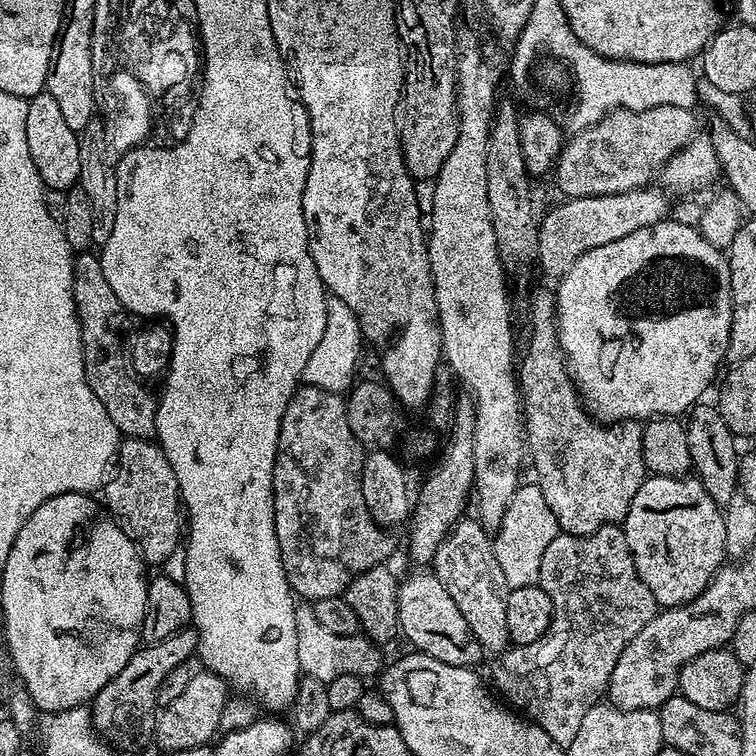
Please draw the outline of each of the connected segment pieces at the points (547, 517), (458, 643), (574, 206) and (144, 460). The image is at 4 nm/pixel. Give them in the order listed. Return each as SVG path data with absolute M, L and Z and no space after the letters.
M517 490L514 494L500 527L494 532L498 566L502 566L502 574L506 574L509 589L539 584L542 554L546 554L546 546L550 546L552 539L558 535L556 519L543 494L539 490L524 491Z
M416 570L399 581L400 589L400 627L406 639L412 643L415 651L425 652L430 658L438 658L438 662L446 662L450 666L472 668L486 656L480 647L480 640L474 638L474 630L462 618L462 610L454 606L454 598L442 586L435 571Z
M645 186L605 196L578 196L565 199L565 204L550 209L545 216L543 213L540 220L536 251L538 265L540 264L546 275L553 278L566 275L577 258L594 250L594 246L618 242L618 238L626 238L626 234L634 234L634 230L654 226L669 219L668 199L669 193L660 186Z
M133 436L121 439L114 457L114 471L103 485L103 492L102 500L107 511L118 521L120 529L134 541L145 565L163 566L166 558L170 558L170 554L174 554L174 550L181 547L180 487L159 443Z

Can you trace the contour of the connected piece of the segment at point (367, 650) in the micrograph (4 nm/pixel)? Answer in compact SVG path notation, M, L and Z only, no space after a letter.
M300 604L295 610L295 630L298 631L298 662L301 673L328 683L342 674L350 673L361 678L375 677L386 664L383 649L362 634L338 635L324 629L315 617L311 605Z

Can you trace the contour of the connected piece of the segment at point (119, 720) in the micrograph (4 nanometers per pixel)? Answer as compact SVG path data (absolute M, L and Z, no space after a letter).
M189 626L182 629L178 634L170 634L170 638L162 638L162 642L144 644L137 648L130 658L130 662L126 662L126 666L122 666L122 670L118 670L118 674L114 678L110 678L110 682L106 682L106 686L102 686L102 690L98 690L98 694L92 699L90 715L92 726L97 733L107 743L120 750L134 747L139 740L144 740L147 736L149 739L156 726L158 715L156 695L158 694L158 686L162 686L162 678L166 678L166 674L170 674L170 670L174 670L174 666L191 661L191 656L193 659L197 655L199 646L200 634L195 627Z

